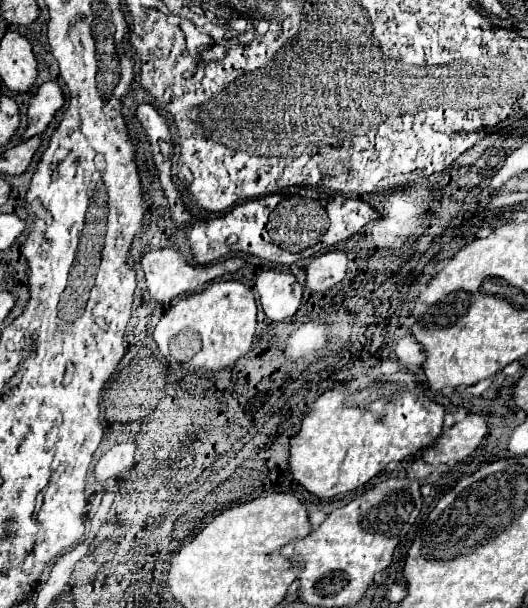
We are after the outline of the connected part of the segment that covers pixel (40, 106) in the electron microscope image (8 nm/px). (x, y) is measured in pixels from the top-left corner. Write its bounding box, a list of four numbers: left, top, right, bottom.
[23,81,63,139]

